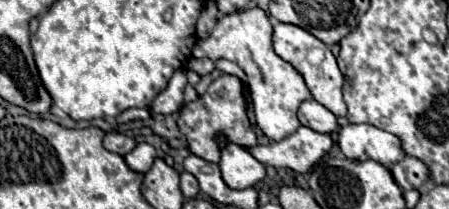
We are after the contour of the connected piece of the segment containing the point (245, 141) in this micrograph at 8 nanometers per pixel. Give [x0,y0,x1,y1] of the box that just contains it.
[177,74,257,162]

